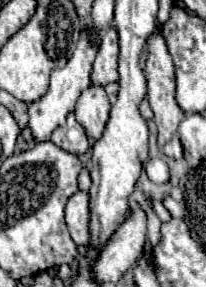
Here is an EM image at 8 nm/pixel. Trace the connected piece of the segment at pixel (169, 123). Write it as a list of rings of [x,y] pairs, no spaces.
[[[152,34],[148,38],[148,60],[144,64],[144,72],[148,76],[148,100],[150,100],[150,108],[154,112],[154,122],[158,128],[158,146],[166,156],[182,158],[182,144],[176,134],[176,128],[180,120],[184,118],[184,112],[174,98],[174,92],[176,92],[174,90],[174,64],[172,64],[172,58],[168,54],[162,34]]]

